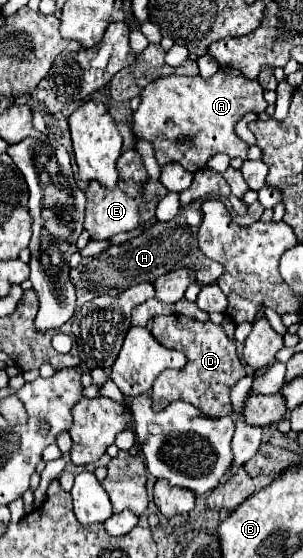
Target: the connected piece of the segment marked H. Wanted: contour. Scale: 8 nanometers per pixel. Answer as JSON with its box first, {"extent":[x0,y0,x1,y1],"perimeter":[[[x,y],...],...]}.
{"extent":[69,202,221,311],"perimeter":[[[201,202],[181,208],[179,214],[169,222],[155,222],[143,234],[123,242],[121,246],[111,246],[97,256],[83,258],[81,264],[69,272],[71,284],[77,292],[76,311],[99,294],[119,294],[131,288],[133,282],[153,282],[157,276],[177,268],[193,270],[199,284],[215,282],[221,274],[221,266],[213,260],[207,260],[197,248],[197,222],[201,222]]]}

